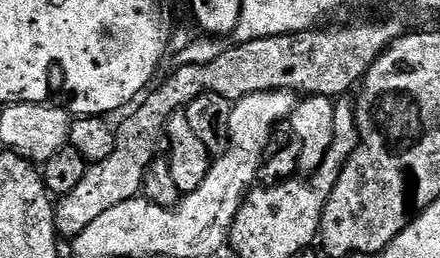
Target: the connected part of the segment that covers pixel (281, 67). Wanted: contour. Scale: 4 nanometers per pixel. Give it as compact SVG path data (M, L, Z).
M382 19L379 23L350 23L347 27L322 30L297 31L291 35L234 43L221 51L216 61L208 61L208 65L175 68L168 79L162 84L159 82L133 108L135 111L122 124L117 124L114 147L108 157L99 163L89 164L84 181L80 181L72 193L57 200L54 209L57 234L73 237L83 233L92 221L96 221L96 217L108 213L108 209L139 198L146 170L159 154L158 142L163 142L166 122L177 111L196 101L196 97L204 93L220 93L220 97L237 101L252 93L269 91L293 91L302 97L342 97L361 84L382 50L407 34L408 27L402 19Z

